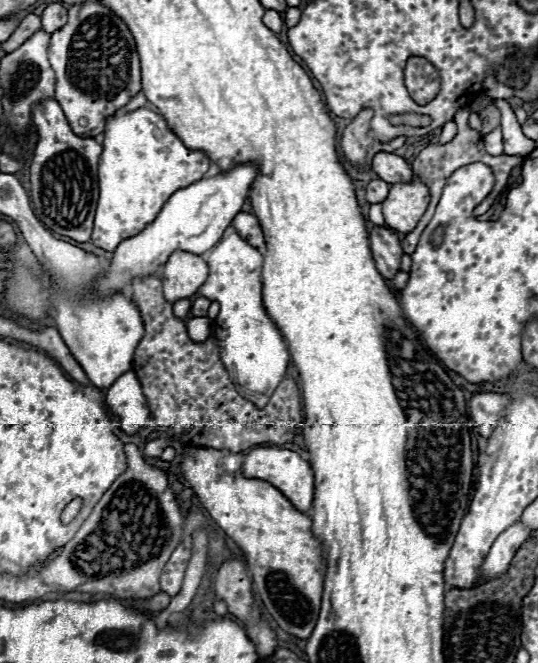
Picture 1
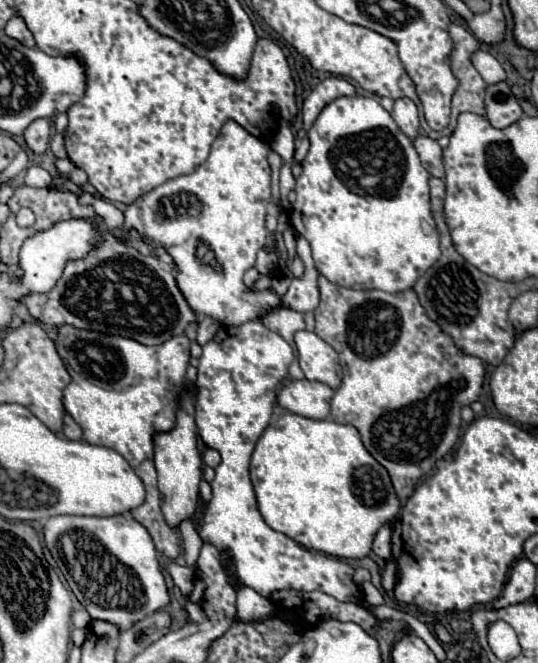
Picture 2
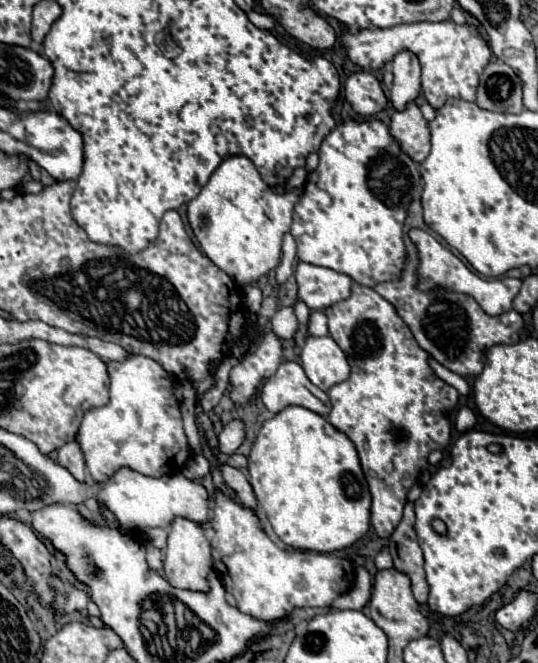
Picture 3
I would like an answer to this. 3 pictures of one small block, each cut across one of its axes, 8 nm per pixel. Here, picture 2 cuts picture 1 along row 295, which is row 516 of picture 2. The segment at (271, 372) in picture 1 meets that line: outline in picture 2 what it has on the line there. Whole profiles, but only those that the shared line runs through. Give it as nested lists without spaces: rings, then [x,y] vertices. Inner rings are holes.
[[[246,322],[242,326],[224,326],[220,332],[202,348],[200,364],[198,364],[198,382],[196,382],[196,426],[208,448],[216,448],[222,456],[222,462],[216,466],[216,478],[212,482],[212,500],[204,506],[200,518],[194,522],[198,536],[218,548],[222,554],[222,568],[226,570],[228,582],[232,586],[242,584],[254,588],[260,596],[270,598],[276,590],[298,590],[312,592],[320,590],[340,602],[362,602],[362,592],[358,584],[354,584],[354,568],[334,556],[306,550],[288,536],[272,530],[260,516],[254,488],[250,482],[248,466],[256,440],[266,430],[272,408],[276,402],[276,388],[280,380],[288,374],[288,366],[294,354],[290,344],[268,330],[262,322]],[[228,564],[234,564],[234,572],[228,570]]]

